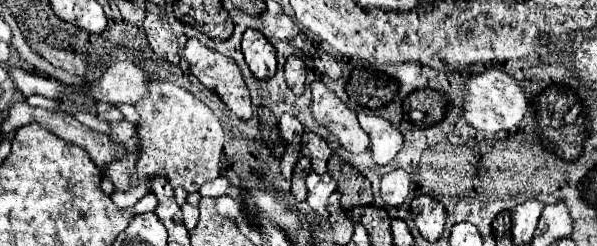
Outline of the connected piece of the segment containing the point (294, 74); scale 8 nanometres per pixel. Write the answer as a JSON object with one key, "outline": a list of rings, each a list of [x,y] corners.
{"outline":[[[295,55],[289,57],[285,63],[285,81],[295,95],[301,95],[305,91],[305,75],[307,75],[305,61]]]}

